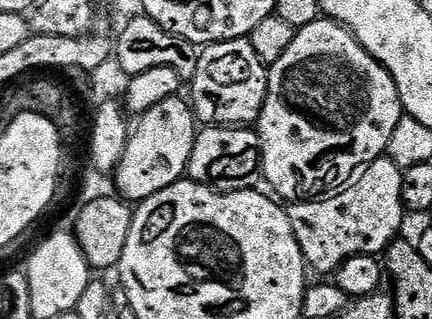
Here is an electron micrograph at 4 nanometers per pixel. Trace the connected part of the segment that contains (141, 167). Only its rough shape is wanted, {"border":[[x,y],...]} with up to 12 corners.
{"border":[[162,99],[134,122],[118,196],[138,203],[184,180],[197,118]]}

